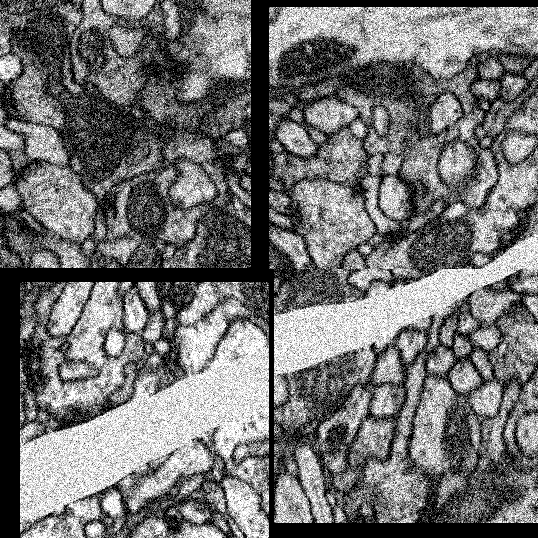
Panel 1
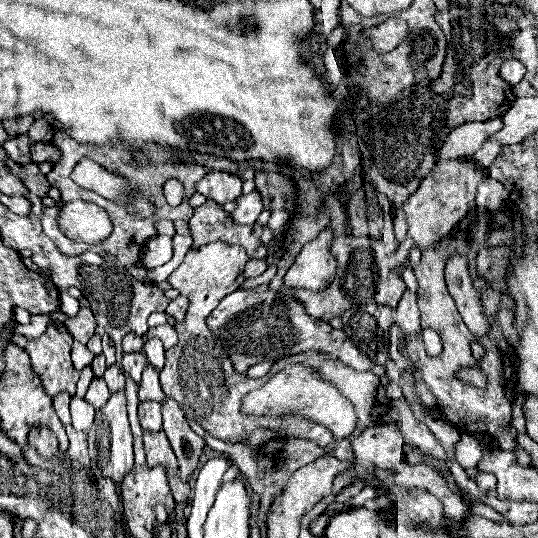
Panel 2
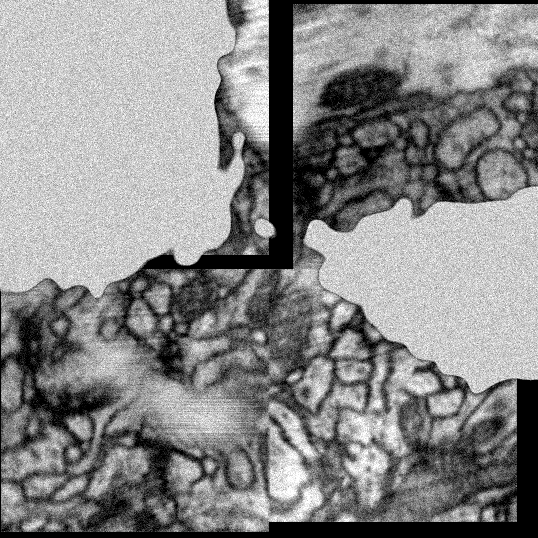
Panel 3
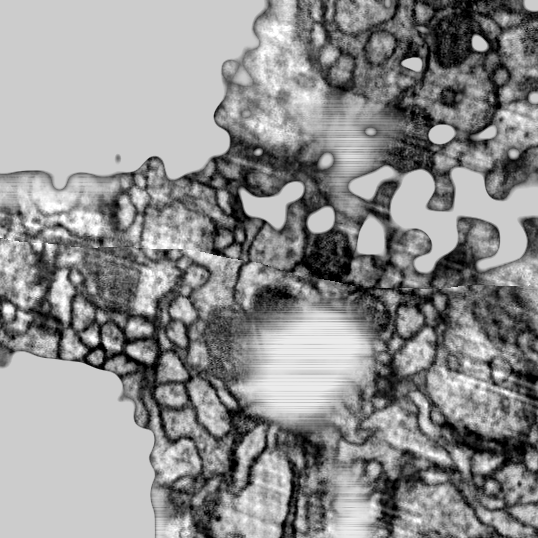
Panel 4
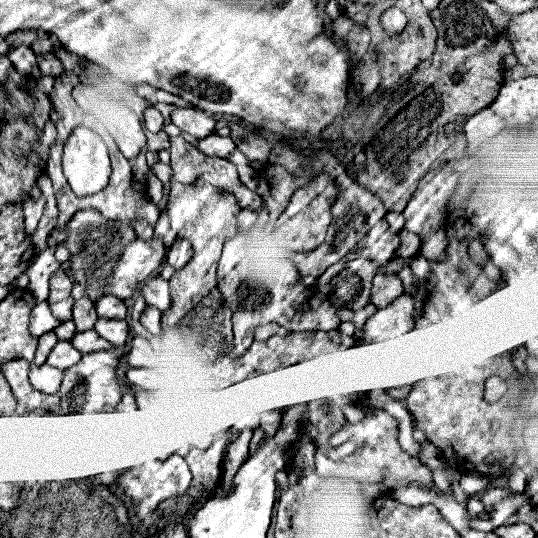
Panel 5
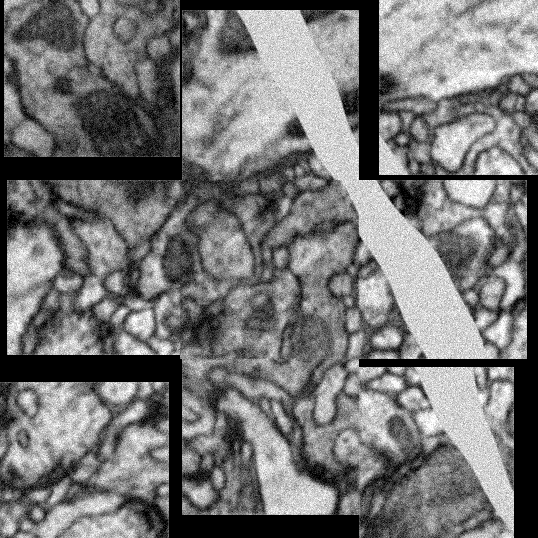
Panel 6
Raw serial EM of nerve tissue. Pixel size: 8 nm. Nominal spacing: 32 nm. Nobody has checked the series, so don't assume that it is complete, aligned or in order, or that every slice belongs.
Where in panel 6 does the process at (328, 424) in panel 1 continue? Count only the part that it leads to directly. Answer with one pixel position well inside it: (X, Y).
(332, 382)

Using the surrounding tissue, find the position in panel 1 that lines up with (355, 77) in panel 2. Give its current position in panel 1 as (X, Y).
(145, 77)

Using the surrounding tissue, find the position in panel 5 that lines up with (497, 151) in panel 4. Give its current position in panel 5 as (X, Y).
(503, 120)

